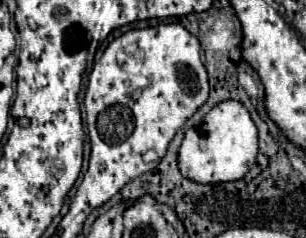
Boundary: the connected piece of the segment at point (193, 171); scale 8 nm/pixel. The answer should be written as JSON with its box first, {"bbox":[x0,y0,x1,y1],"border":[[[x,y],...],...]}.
{"bbox":[179,100,257,184],"border":[[[237,100],[217,104],[197,128],[185,132],[179,148],[179,170],[185,178],[201,184],[221,184],[241,180],[257,156],[257,128],[247,108]]]}

